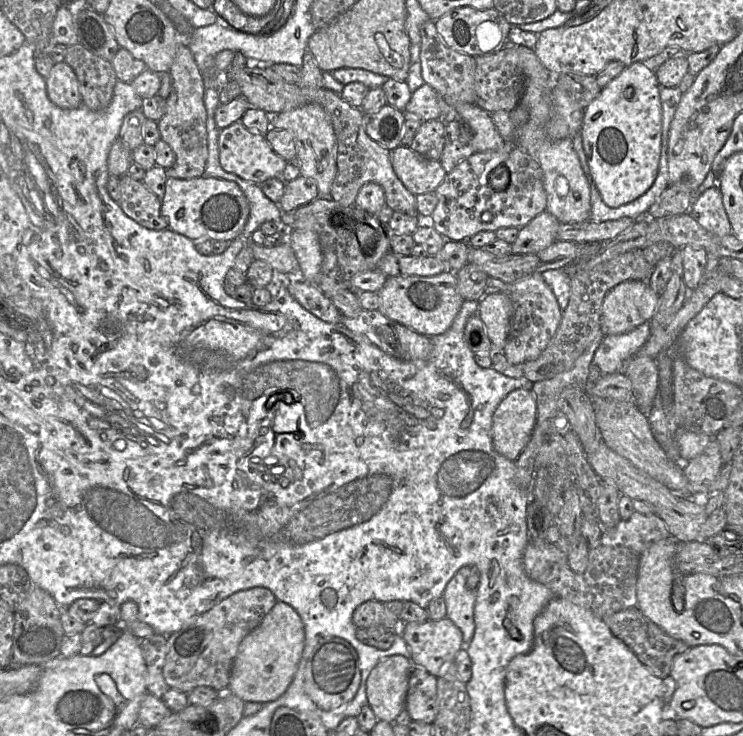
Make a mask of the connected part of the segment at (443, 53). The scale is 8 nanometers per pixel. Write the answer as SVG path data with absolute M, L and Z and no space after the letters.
M428 20L423 23L420 36L419 63L424 82L453 108L458 104L475 104L475 57L455 51L445 45L436 30L435 21Z

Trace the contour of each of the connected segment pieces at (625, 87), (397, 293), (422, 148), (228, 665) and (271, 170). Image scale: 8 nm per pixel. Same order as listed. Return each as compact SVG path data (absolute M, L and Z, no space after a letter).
M648 62L626 67L602 88L585 109L584 151L604 203L617 208L644 194L658 174L661 156L662 106L656 70Z
M443 272L434 276L388 277L378 294L378 310L383 315L427 337L446 332L464 302L458 290L456 273L453 272Z
M441 119L423 121L408 146L420 155L440 160L445 143L446 122Z
M254 587L236 592L207 612L200 614L179 630L167 636L167 654L163 666L163 676L166 684L174 689L188 693L199 686L208 686L216 691L228 691L232 666L242 640L256 629L265 616L277 603L274 593L265 587Z
M240 121L220 130L218 148L222 169L256 184L273 177L281 178L287 163L272 150L264 135L247 129Z

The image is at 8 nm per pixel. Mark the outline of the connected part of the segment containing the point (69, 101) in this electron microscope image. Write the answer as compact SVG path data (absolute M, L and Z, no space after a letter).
M66 62L55 63L45 79L48 98L62 109L75 109L82 105L79 82Z

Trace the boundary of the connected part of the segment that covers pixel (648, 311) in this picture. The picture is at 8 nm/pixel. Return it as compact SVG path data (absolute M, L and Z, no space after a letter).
M629 280L615 286L602 304L600 325L604 336L627 333L650 322L660 294L647 281Z

